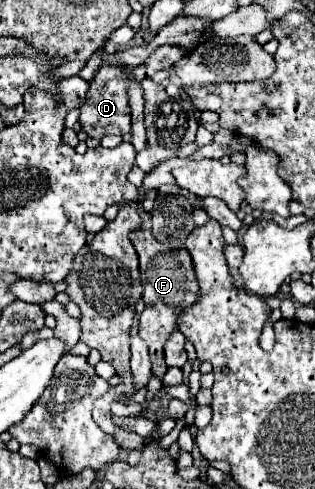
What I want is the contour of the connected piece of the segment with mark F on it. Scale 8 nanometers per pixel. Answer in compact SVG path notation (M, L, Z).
M136 204L136 210L143 219L143 230L131 234L131 242L139 254L139 266L141 266L141 280L143 280L143 302L145 310L139 318L139 336L149 346L149 356L153 364L153 374L163 378L167 364L163 360L163 346L171 332L177 328L177 318L195 304L195 300L201 296L195 266L191 260L191 254L181 248L177 250L159 250L157 240L153 238L151 215L141 209L141 204Z

